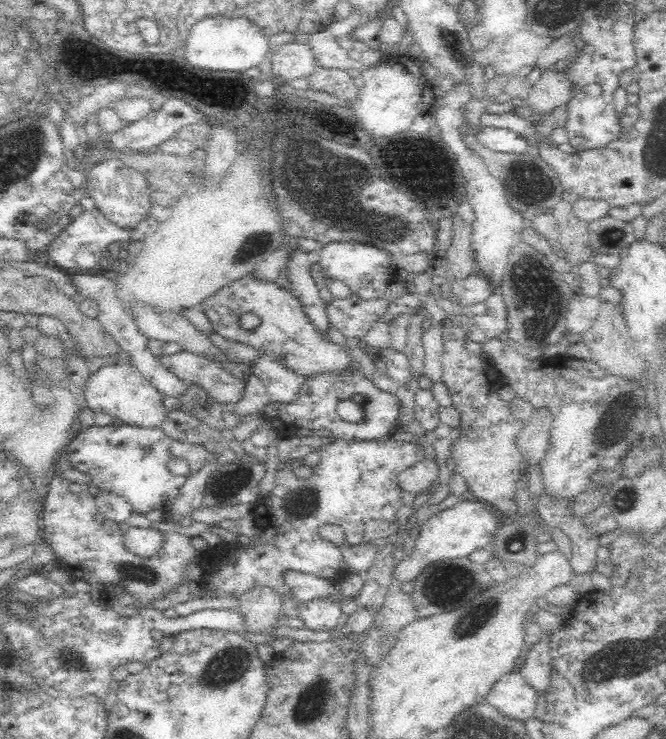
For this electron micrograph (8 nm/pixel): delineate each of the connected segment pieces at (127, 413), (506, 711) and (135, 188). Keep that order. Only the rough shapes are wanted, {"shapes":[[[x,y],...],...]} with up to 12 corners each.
{"shapes":[[[128,364],[91,374],[88,415],[162,429],[164,394]],[[520,669],[501,676],[487,703],[504,718],[526,723],[536,698]],[[106,160],[79,185],[111,222],[146,218],[152,187],[126,161]]]}

